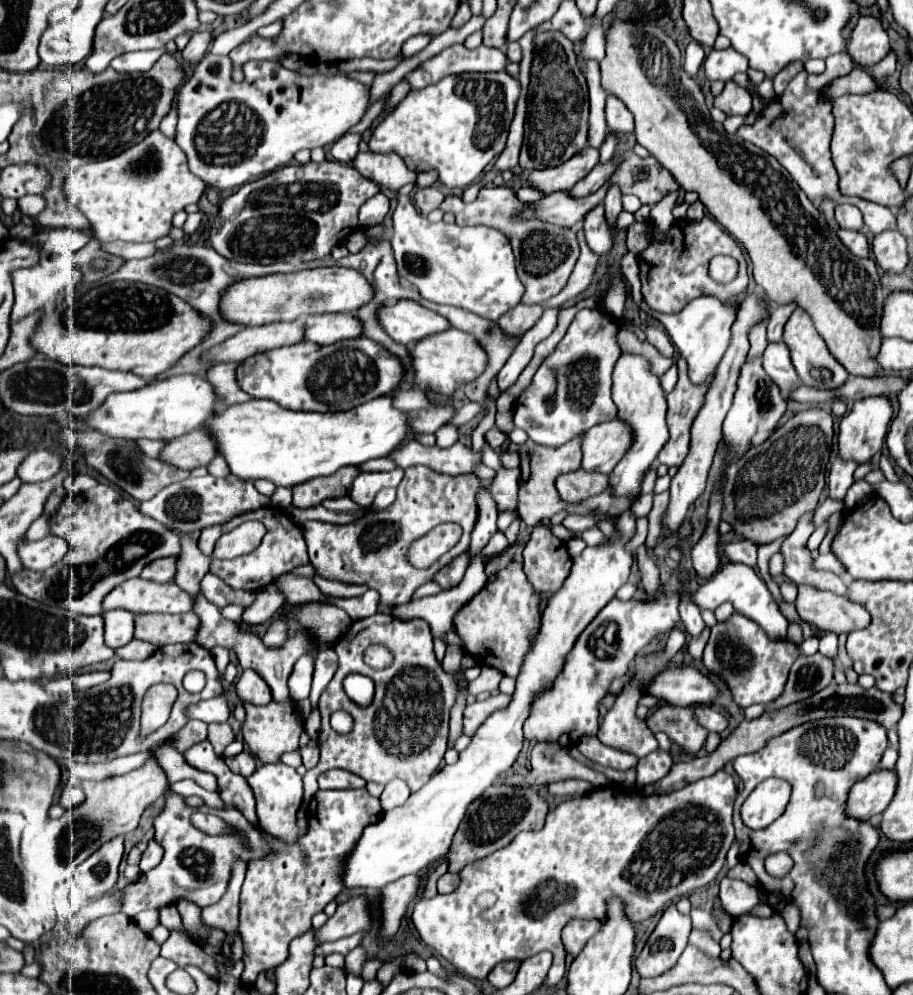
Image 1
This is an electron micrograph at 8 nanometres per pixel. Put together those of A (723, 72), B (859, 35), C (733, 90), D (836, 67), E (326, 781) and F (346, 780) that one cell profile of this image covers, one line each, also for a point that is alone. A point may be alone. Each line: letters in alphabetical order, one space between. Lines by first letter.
A
B
C
D
E F

